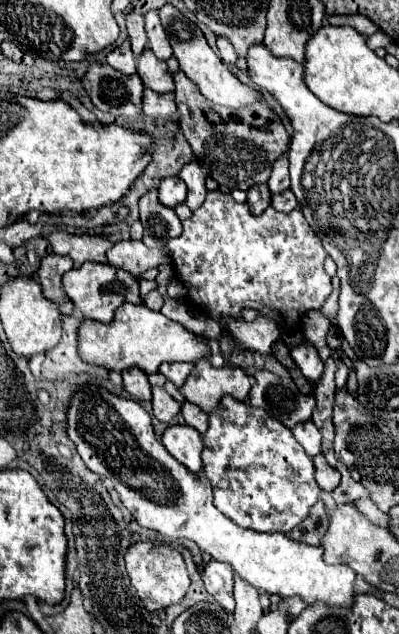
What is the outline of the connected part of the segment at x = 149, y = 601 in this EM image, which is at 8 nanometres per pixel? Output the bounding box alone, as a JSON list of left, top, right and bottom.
[125,541,191,611]

